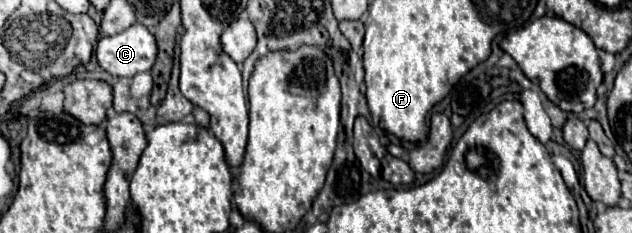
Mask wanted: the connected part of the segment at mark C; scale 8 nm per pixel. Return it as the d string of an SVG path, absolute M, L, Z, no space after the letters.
M140 22L132 24L128 30L104 36L96 44L96 60L98 64L112 76L136 76L138 72L146 72L156 62L156 40L148 28Z

